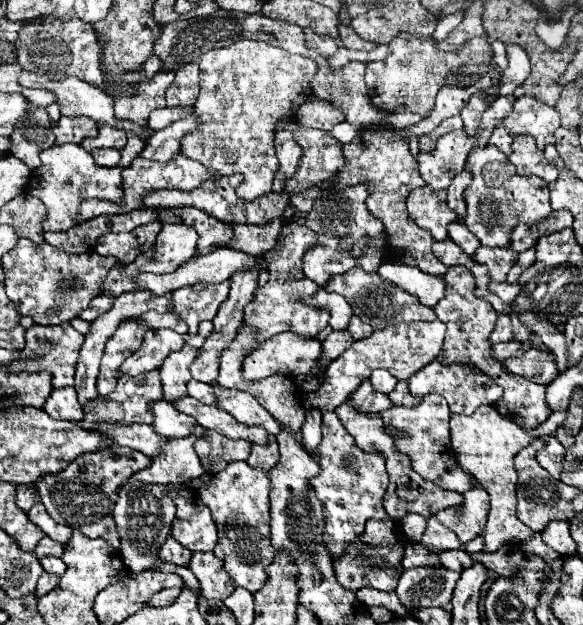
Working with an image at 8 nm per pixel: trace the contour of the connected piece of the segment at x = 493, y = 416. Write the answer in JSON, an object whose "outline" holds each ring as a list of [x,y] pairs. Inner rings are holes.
{"outline":[[[482,405],[476,409],[474,415],[452,415],[450,419],[450,435],[452,435],[452,449],[456,461],[472,473],[472,477],[484,487],[490,495],[490,515],[488,523],[484,529],[485,548],[483,552],[497,551],[502,545],[508,543],[518,543],[524,539],[530,539],[534,531],[526,527],[518,517],[516,517],[516,469],[514,469],[514,455],[524,449],[532,439],[544,437],[544,435],[554,435],[556,427],[562,425],[566,419],[566,411],[556,411],[552,413],[540,427],[532,431],[524,431],[520,425],[514,421],[502,417],[492,405]]]}

